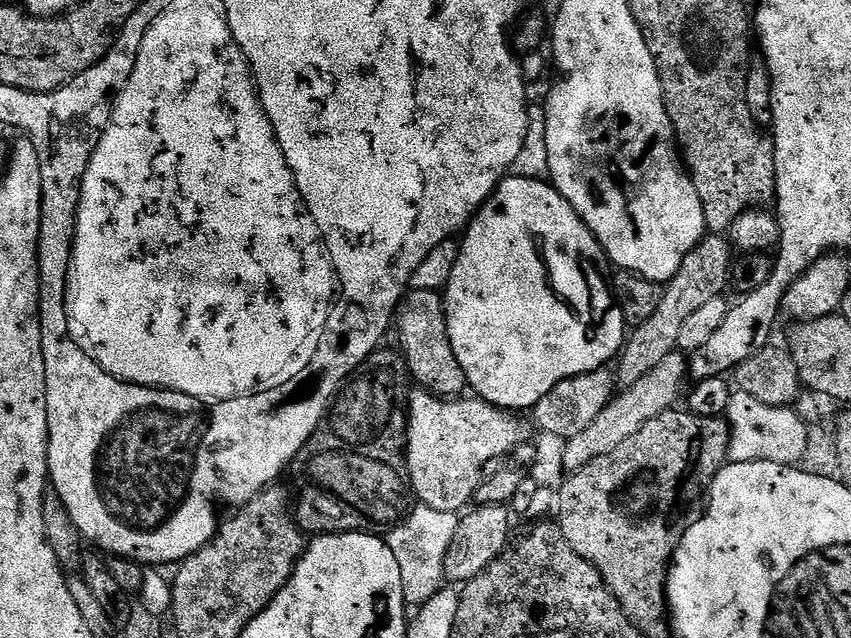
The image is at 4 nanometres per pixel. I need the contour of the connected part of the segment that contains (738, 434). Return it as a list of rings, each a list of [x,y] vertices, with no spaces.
[[[736,390],[730,398],[730,406],[726,413],[730,434],[728,458],[731,463],[774,462],[775,464],[801,463],[800,459],[808,452],[809,425],[796,413],[795,407],[775,408],[758,402],[758,398],[750,398],[750,394]]]

